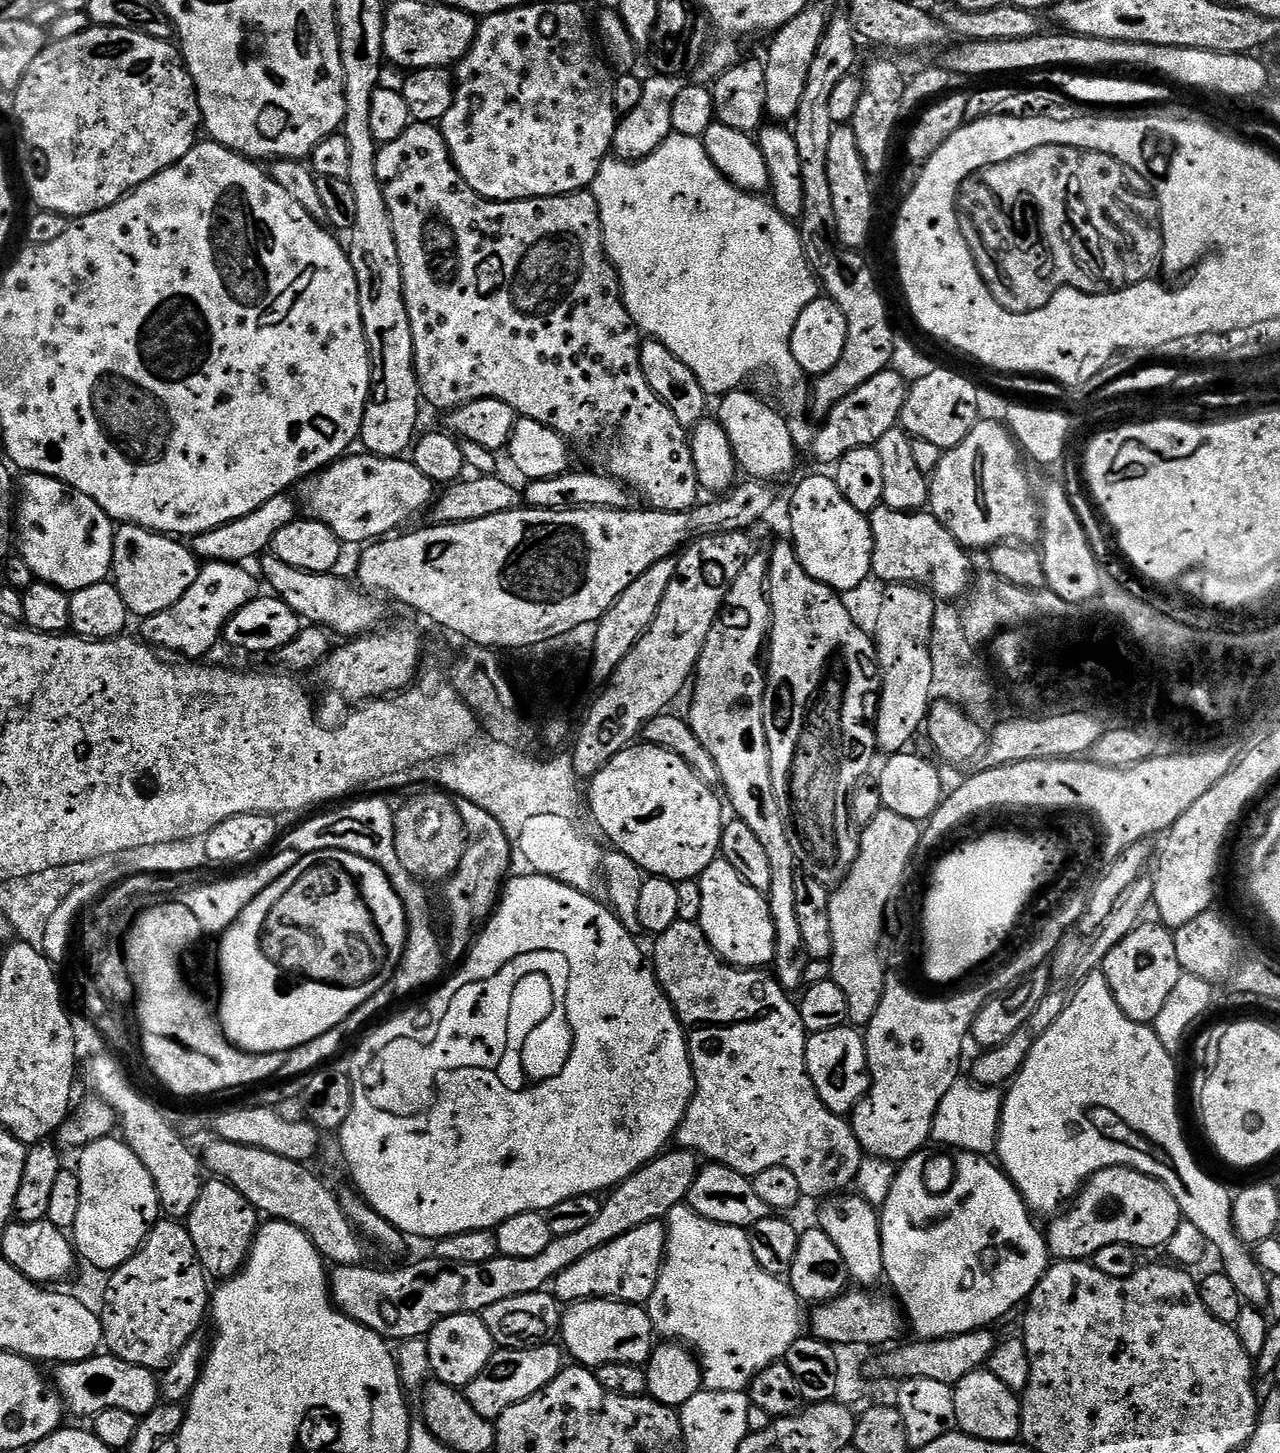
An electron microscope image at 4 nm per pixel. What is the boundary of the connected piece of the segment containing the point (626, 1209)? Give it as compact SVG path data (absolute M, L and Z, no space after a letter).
M677 1147L676 1152L665 1150L648 1164L642 1165L630 1178L626 1178L601 1203L598 1214L590 1226L577 1230L575 1234L562 1234L553 1238L550 1246L542 1250L542 1254L534 1254L534 1258L510 1258L496 1256L490 1262L470 1262L469 1264L448 1264L444 1260L429 1258L421 1264L408 1264L405 1268L396 1268L393 1272L383 1272L380 1268L368 1268L364 1264L341 1264L333 1267L330 1272L330 1288L334 1293L335 1303L341 1312L347 1312L351 1320L356 1320L362 1326L374 1330L374 1334L384 1337L389 1342L403 1342L427 1337L442 1318L450 1318L454 1314L470 1312L483 1314L486 1306L494 1306L494 1302L503 1302L506 1298L518 1298L518 1294L534 1294L543 1292L555 1281L566 1266L574 1266L586 1254L594 1254L602 1246L614 1242L614 1238L622 1238L630 1230L655 1220L663 1221L674 1206L687 1201L690 1190L696 1181L696 1175L702 1167L701 1157L686 1148Z

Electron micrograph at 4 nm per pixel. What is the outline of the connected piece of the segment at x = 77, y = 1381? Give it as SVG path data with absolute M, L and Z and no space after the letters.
M97 1354L77 1364L57 1364L54 1372L54 1387L71 1415L73 1412L76 1416L94 1418L102 1410L127 1410L142 1417L150 1414L162 1400L160 1381L153 1369L134 1366L111 1354Z

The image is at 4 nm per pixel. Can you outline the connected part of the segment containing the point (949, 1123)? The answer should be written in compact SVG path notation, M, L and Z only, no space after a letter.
M968 1078L956 1081L946 1098L938 1106L932 1123L931 1139L948 1150L977 1152L988 1156L996 1151L996 1137L1000 1135L1000 1112L1004 1109L1005 1093L998 1088L983 1088Z

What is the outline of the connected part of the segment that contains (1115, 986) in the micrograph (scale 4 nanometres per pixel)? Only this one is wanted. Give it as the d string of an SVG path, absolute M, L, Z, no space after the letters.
M1141 922L1136 929L1110 954L1106 954L1102 971L1122 1014L1139 1024L1151 1025L1162 1014L1162 1006L1170 998L1178 978L1182 974L1178 962L1178 950L1174 950L1174 935L1163 923L1147 924Z

